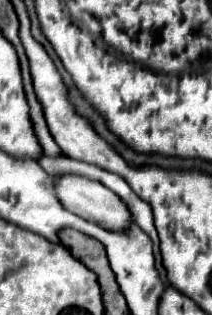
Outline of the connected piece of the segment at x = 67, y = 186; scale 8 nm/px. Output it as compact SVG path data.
M65 175L57 181L57 197L71 213L107 231L127 231L133 225L127 205L97 181Z

